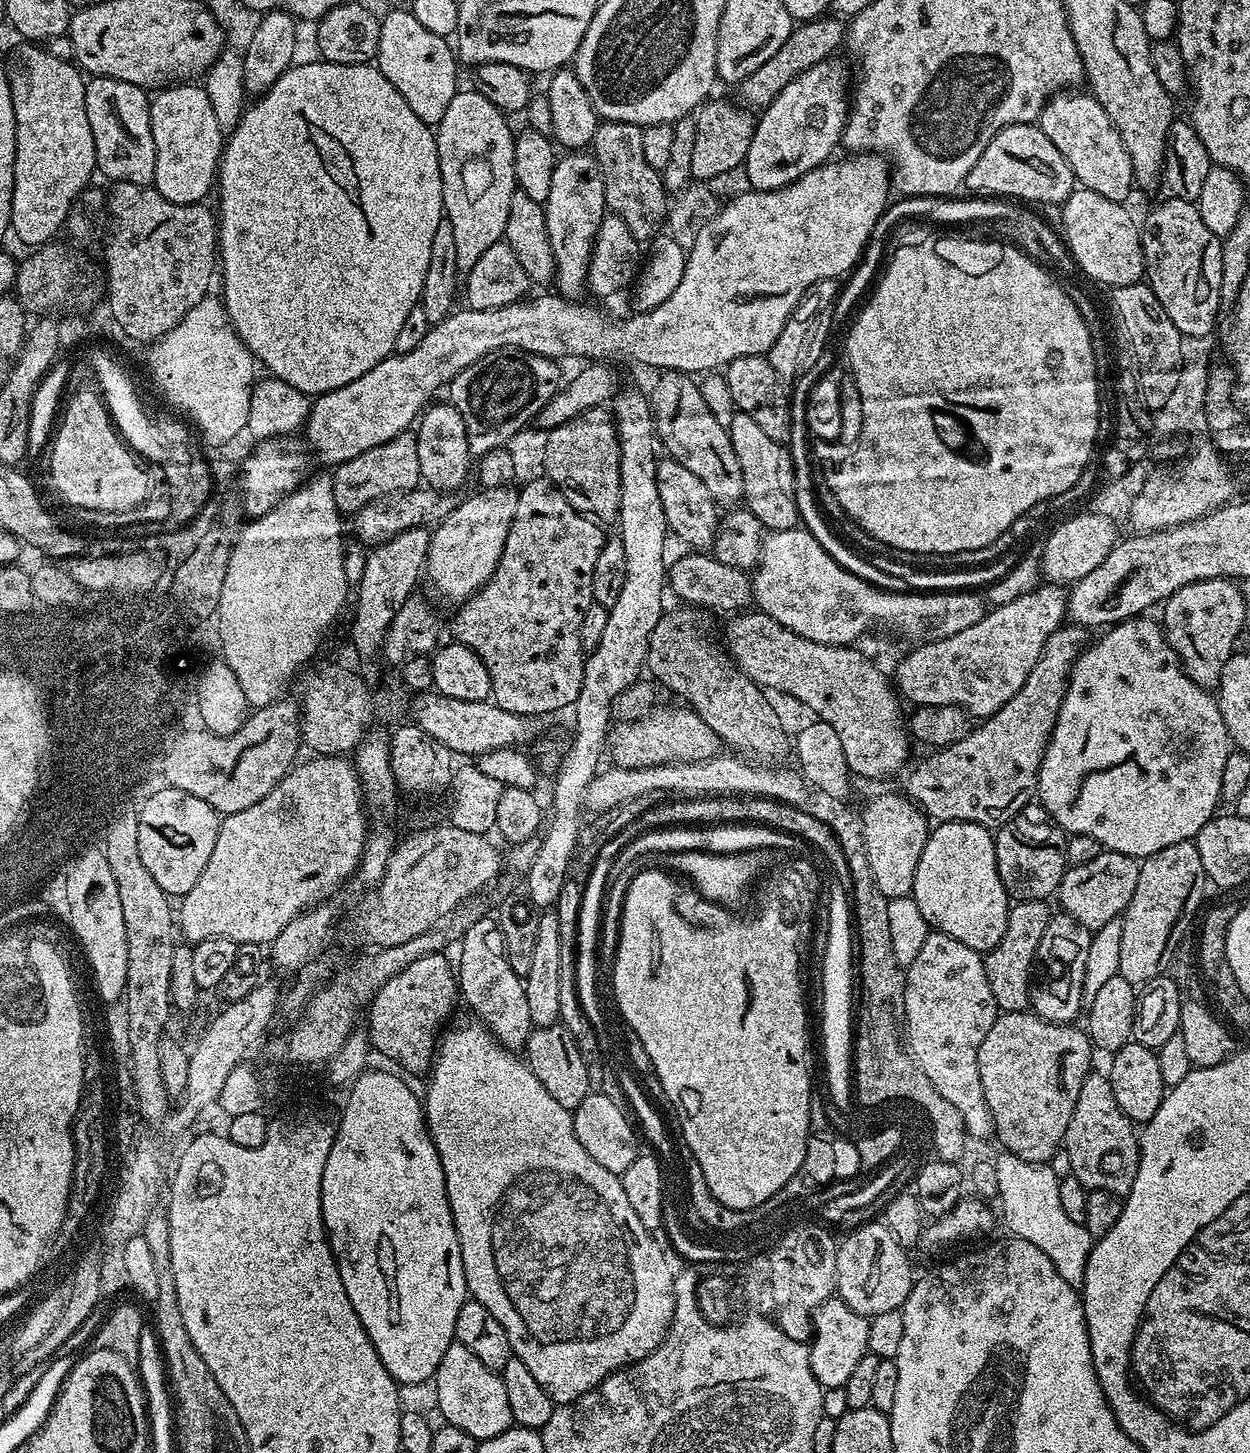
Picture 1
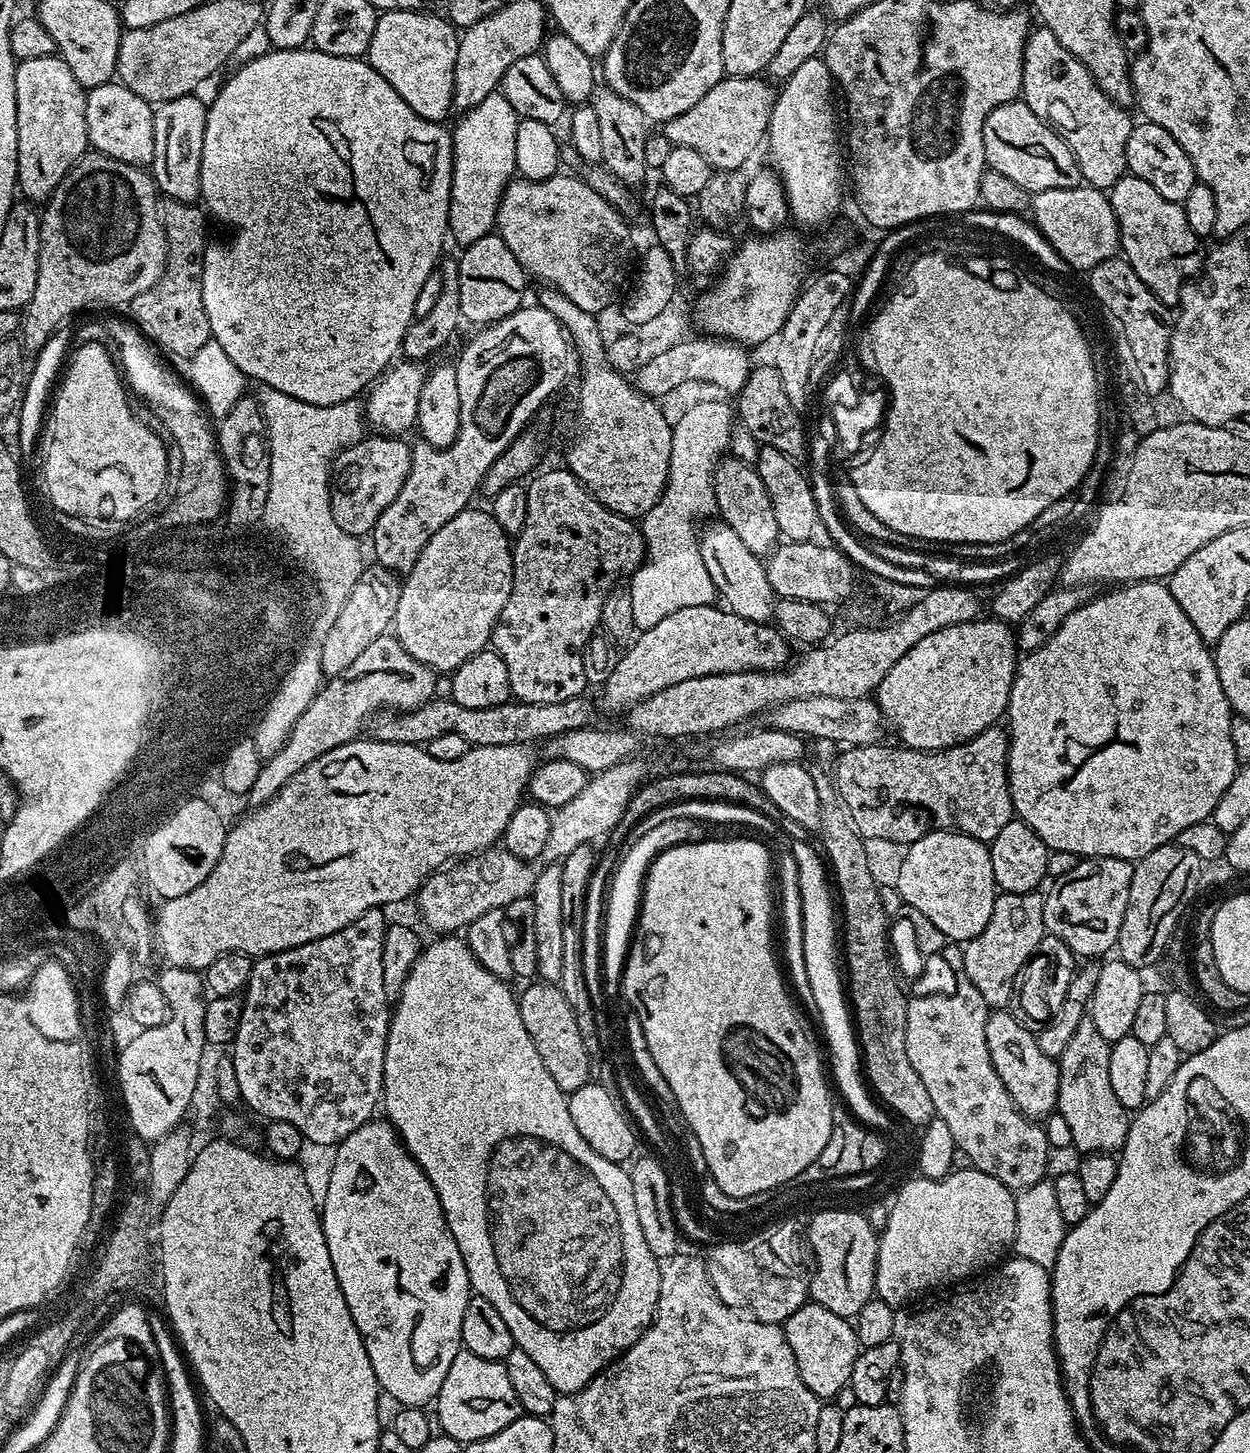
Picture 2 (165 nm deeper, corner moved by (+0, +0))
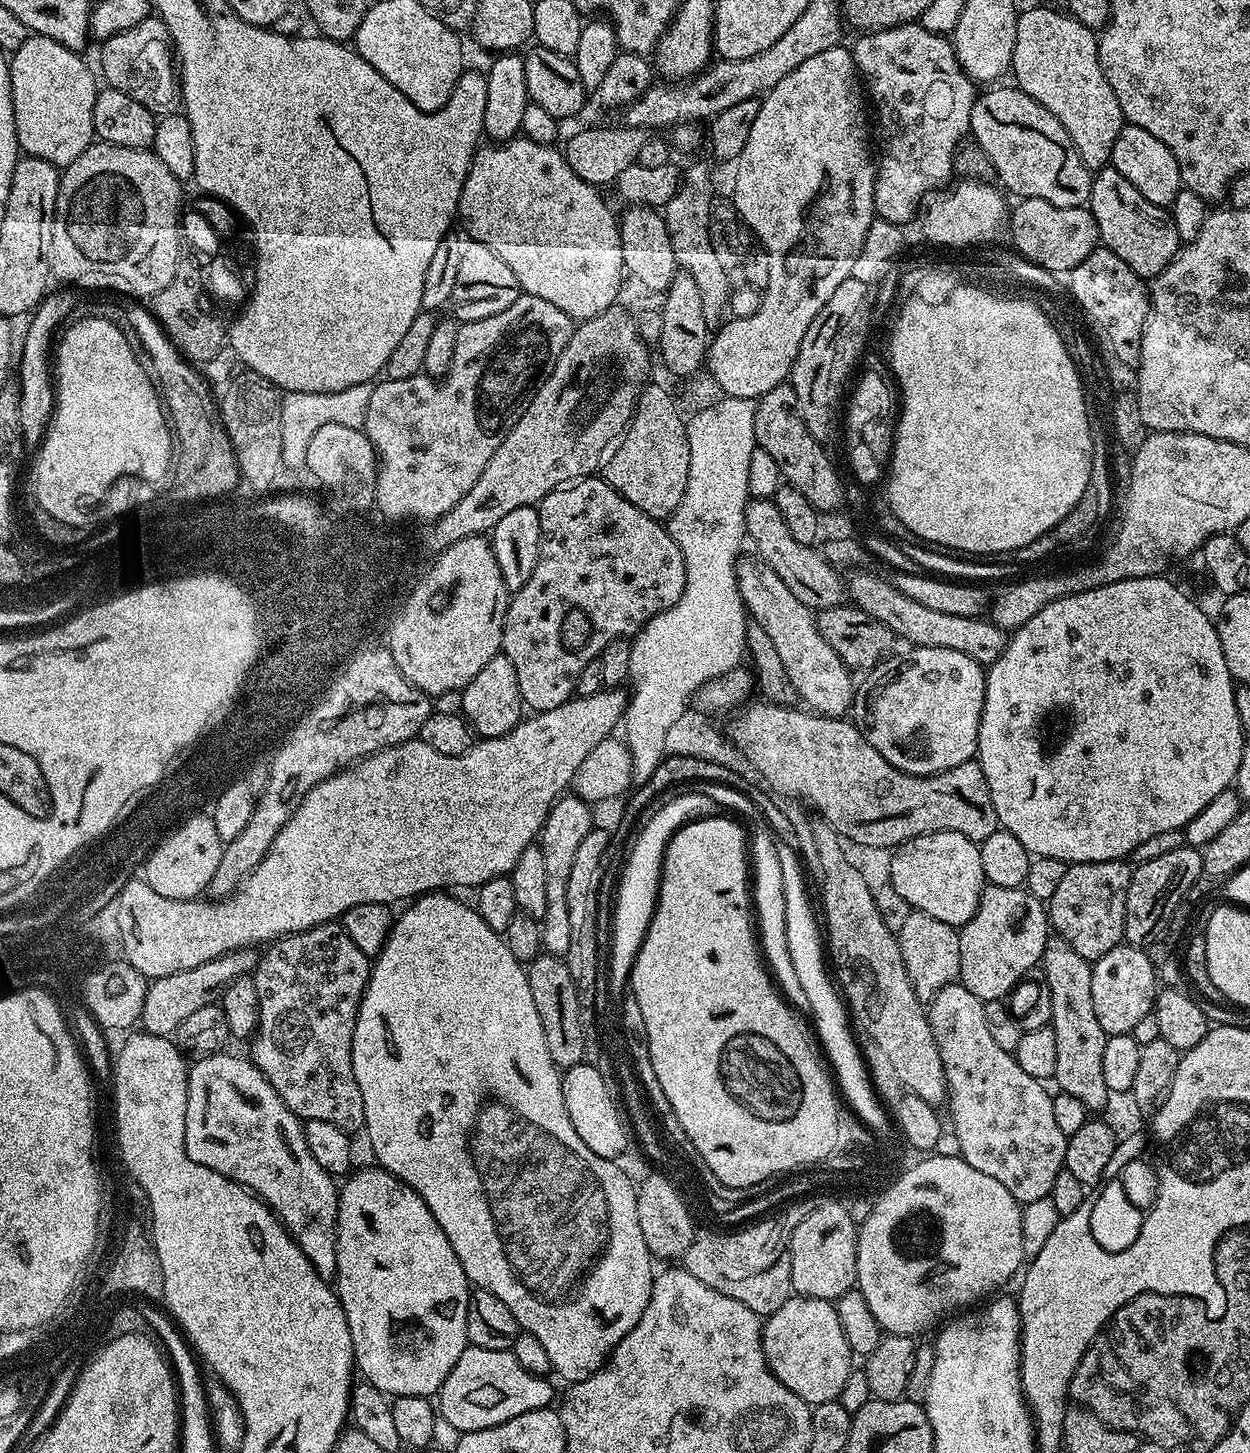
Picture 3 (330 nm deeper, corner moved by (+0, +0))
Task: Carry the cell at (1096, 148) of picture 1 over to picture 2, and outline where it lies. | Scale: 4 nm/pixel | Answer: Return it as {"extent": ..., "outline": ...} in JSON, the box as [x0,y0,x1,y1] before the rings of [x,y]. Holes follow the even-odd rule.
{"extent":[1022,26,1134,190],"outline":[[[1040,26],[1037,29],[1037,32],[1036,29],[1029,31],[1024,45],[1022,99],[1038,119],[1060,133],[1066,146],[1070,146],[1078,162],[1081,181],[1089,188],[1111,190],[1128,172],[1126,142],[1134,120],[1101,90],[1090,70],[1054,38],[1049,28]]]}

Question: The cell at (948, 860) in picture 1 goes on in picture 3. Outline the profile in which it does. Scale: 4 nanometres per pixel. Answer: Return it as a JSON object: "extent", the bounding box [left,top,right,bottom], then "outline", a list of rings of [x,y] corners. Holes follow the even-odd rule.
{"extent":[886,832,986,926],"outline":[[[927,832],[924,836],[915,836],[895,849],[892,860],[886,866],[886,872],[892,879],[893,890],[909,904],[909,909],[930,914],[930,918],[938,918],[938,922],[953,926],[962,926],[976,913],[980,893],[986,884],[977,841],[957,832]]]}

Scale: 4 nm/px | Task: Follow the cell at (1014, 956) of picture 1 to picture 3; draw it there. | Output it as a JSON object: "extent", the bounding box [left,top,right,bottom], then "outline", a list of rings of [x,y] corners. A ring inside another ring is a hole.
{"extent":[958,884,1050,1001],"outline":[[[988,884],[980,893],[976,913],[958,932],[959,983],[980,1000],[1003,1001],[1027,977],[1024,975],[1041,961],[1049,935],[1047,932],[1050,932],[1050,921],[1041,901],[1032,897],[1023,887],[1007,888]]]}

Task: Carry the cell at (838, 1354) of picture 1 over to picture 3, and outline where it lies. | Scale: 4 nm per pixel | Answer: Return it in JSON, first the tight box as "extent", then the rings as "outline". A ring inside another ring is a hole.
{"extent":[760,1295,854,1406],"outline":[[[789,1295],[783,1304],[779,1304],[769,1313],[762,1324],[760,1345],[768,1368],[786,1386],[786,1390],[794,1390],[798,1398],[802,1398],[809,1406],[837,1399],[846,1383],[846,1378],[854,1370],[854,1357],[846,1342],[846,1334],[842,1334],[842,1322],[838,1322],[836,1305],[830,1300],[819,1300],[809,1296]]]}

